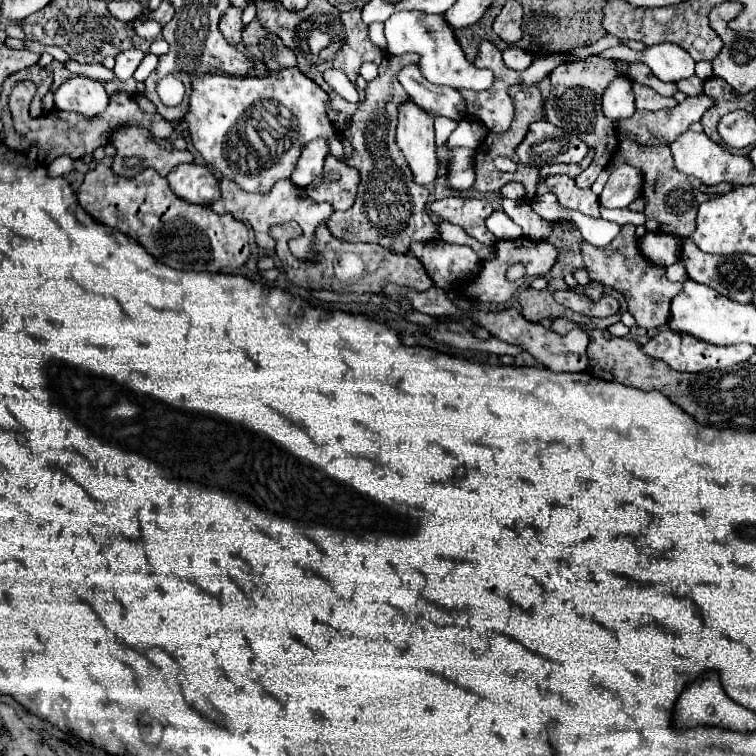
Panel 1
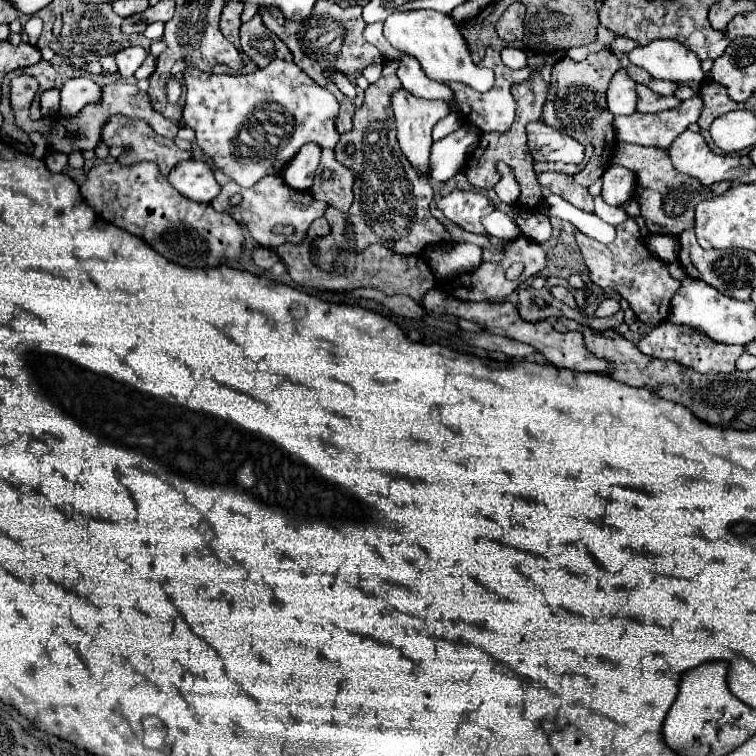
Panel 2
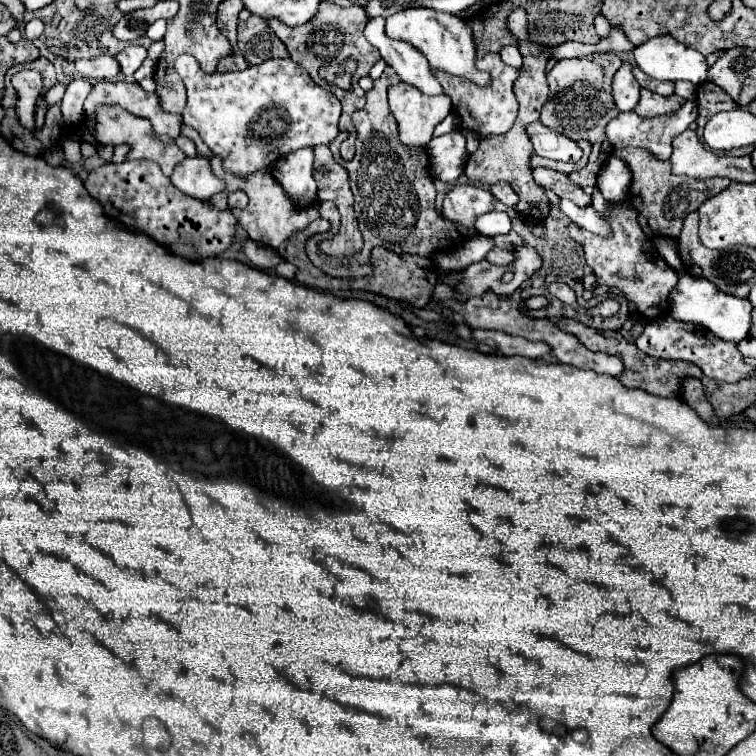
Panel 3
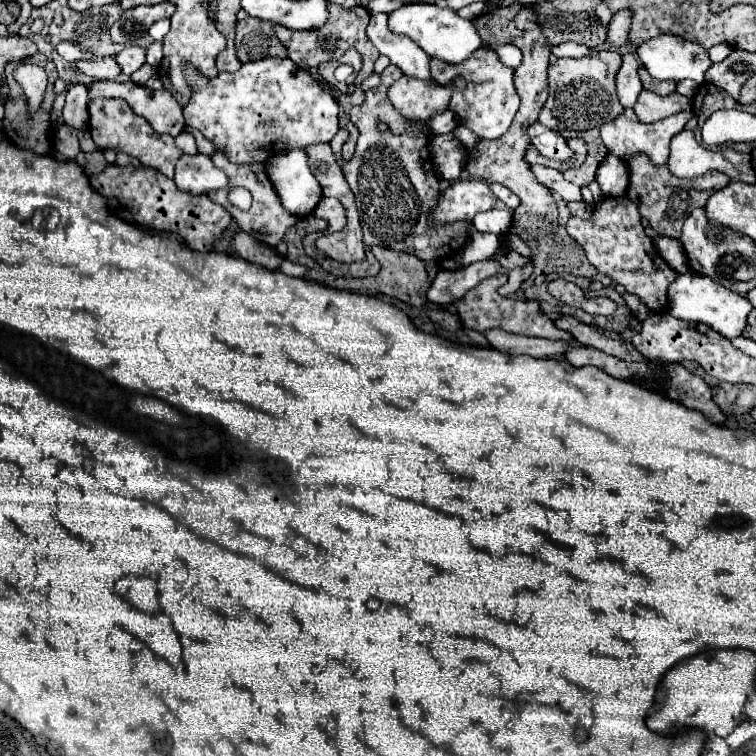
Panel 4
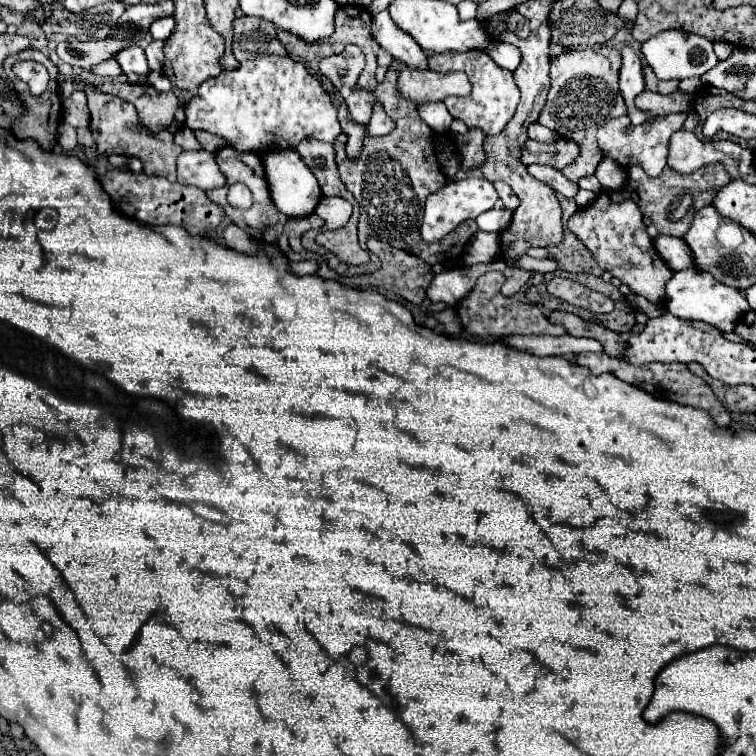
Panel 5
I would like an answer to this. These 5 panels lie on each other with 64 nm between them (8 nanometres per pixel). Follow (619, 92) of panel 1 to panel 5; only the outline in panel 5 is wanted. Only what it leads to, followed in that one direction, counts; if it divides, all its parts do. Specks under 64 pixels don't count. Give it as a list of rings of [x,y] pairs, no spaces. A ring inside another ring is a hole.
[[[622,48],[622,68],[620,68],[620,92],[628,108],[634,106],[634,98],[644,90],[644,76],[642,76],[642,60],[630,48]]]

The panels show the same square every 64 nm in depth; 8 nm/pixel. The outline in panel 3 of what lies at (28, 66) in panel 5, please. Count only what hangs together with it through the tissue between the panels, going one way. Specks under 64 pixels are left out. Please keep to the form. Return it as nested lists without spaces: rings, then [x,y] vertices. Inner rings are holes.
[[[22,70],[12,76],[12,86],[16,90],[16,114],[24,128],[34,130],[34,111],[42,94],[42,76],[36,70]]]

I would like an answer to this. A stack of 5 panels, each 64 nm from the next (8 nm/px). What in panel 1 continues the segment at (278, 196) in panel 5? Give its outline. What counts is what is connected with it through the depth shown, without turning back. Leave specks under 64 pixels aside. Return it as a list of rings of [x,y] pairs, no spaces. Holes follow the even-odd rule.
[[[316,138],[312,142],[308,142],[302,150],[302,156],[298,160],[298,166],[296,166],[296,172],[292,174],[292,180],[294,184],[300,184],[300,186],[308,186],[316,174],[322,172],[322,166],[324,166],[324,158],[330,154],[330,148],[328,148],[328,142],[324,138]]]

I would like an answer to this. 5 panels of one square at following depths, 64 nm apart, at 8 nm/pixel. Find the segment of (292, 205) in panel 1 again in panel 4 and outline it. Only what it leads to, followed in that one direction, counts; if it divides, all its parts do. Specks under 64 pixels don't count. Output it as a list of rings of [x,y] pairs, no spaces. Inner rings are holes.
[[[216,152],[216,154],[212,156],[212,162],[216,164],[218,170],[222,170],[222,172],[228,176],[228,188],[224,188],[224,190],[220,190],[220,192],[210,192],[208,198],[210,198],[212,202],[224,206],[224,208],[232,214],[232,218],[238,222],[240,230],[244,230],[246,234],[254,236],[256,240],[260,240],[260,242],[264,242],[264,244],[268,244],[268,246],[274,248],[274,246],[284,238],[284,232],[286,232],[290,226],[298,224],[298,222],[304,220],[304,218],[312,218],[312,216],[314,216],[314,214],[296,216],[296,214],[290,214],[290,212],[282,206],[282,202],[280,202],[280,198],[278,198],[278,192],[276,192],[276,188],[272,186],[268,174],[266,174],[264,164],[254,164],[252,168],[236,168],[234,164],[228,164],[228,158],[226,158],[224,154],[220,154],[220,152]],[[236,186],[242,186],[242,188],[250,190],[250,194],[252,194],[252,206],[250,206],[248,212],[238,210],[238,208],[232,206],[232,204],[228,202],[228,198],[226,198],[228,192],[230,192],[232,188],[236,188]]]

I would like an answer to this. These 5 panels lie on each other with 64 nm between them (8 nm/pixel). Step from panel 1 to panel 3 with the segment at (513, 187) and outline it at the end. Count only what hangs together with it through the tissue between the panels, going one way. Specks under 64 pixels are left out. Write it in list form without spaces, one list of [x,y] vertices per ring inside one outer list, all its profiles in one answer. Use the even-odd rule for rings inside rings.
[[[498,182],[498,184],[494,184],[494,186],[490,186],[490,190],[492,190],[492,194],[502,202],[502,204],[506,204],[506,206],[516,206],[516,200],[518,200],[518,194],[514,192],[514,188],[508,184],[508,182]]]

